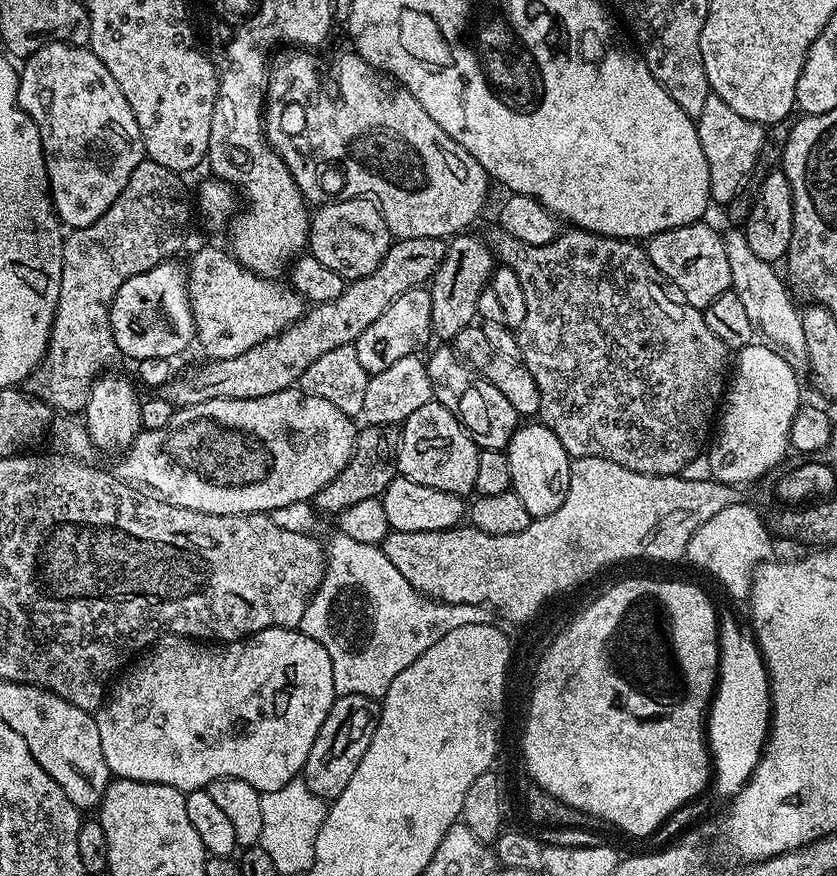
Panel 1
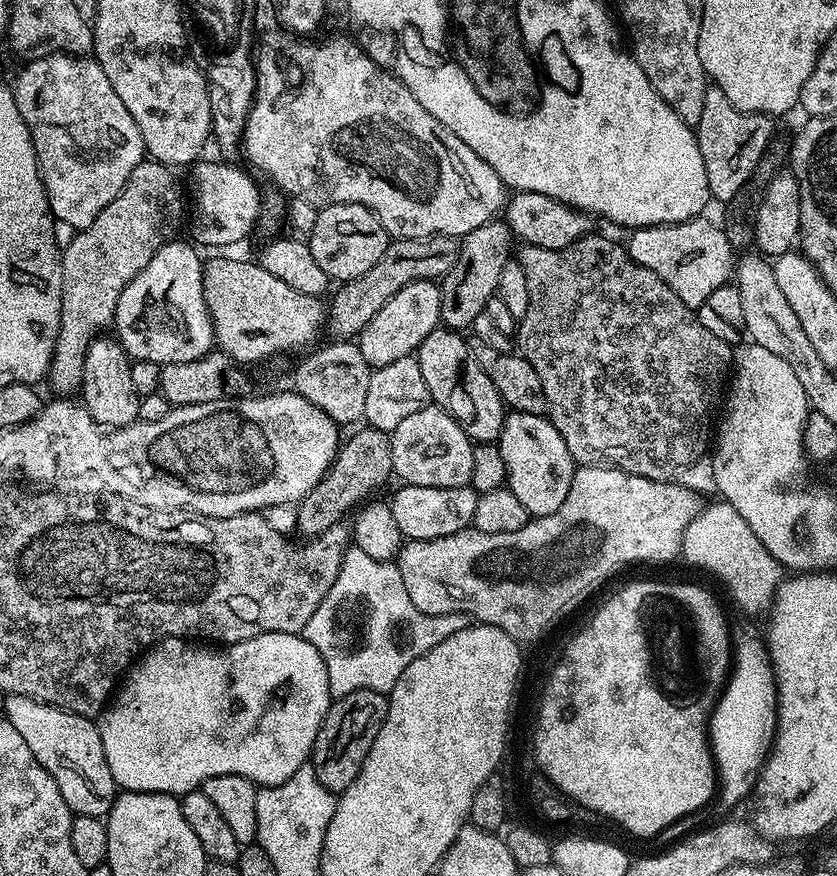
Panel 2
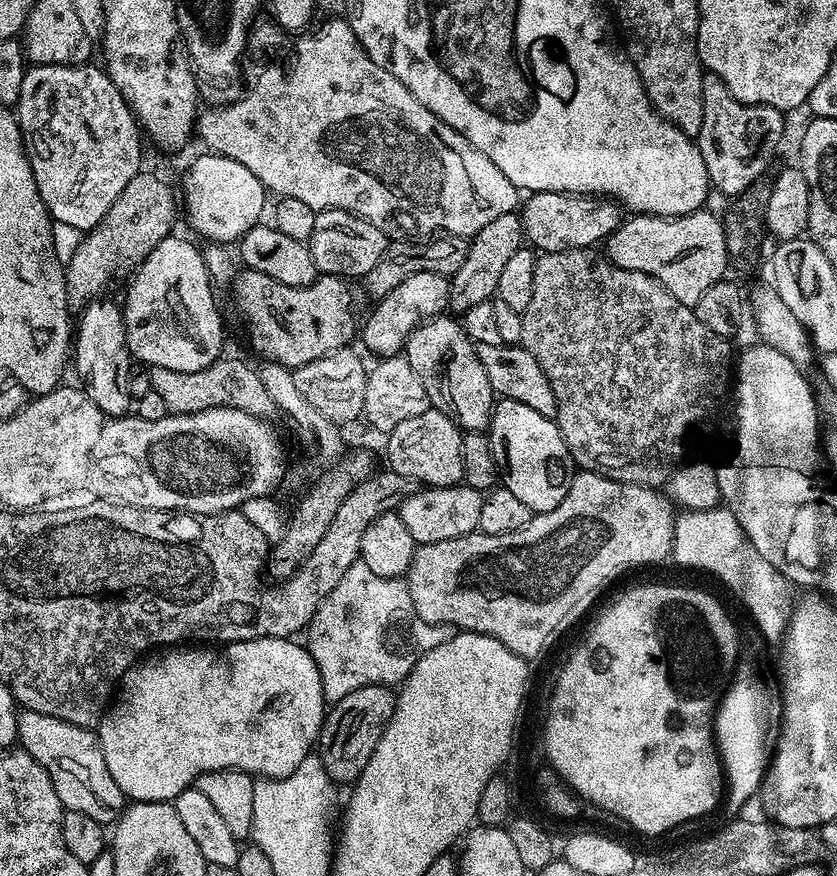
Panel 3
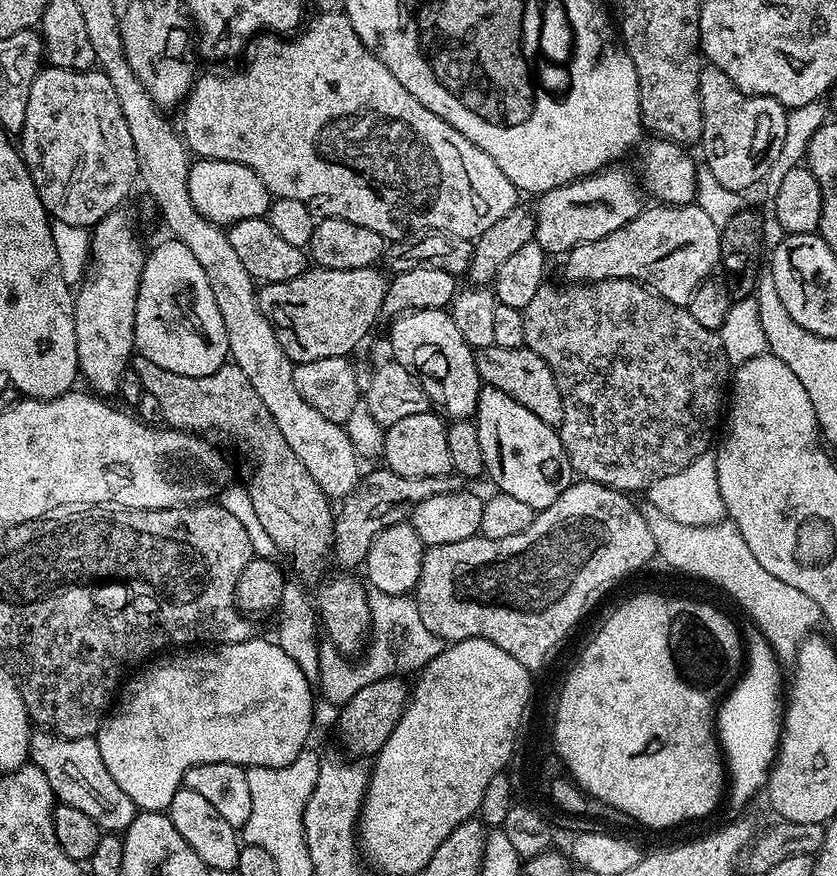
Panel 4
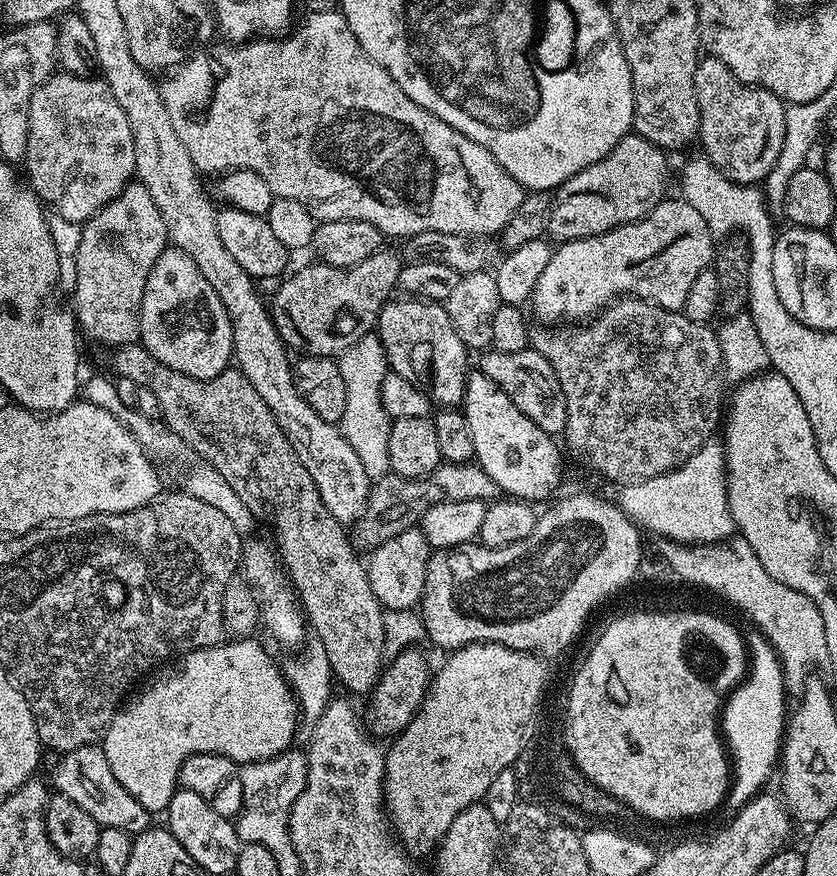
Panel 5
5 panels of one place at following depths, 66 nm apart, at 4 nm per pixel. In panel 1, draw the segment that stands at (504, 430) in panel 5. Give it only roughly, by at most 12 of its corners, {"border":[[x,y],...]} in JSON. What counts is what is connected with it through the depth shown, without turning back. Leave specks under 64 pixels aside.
{"border":[[546,425],[508,443],[511,491],[534,518],[570,490],[572,460]]}

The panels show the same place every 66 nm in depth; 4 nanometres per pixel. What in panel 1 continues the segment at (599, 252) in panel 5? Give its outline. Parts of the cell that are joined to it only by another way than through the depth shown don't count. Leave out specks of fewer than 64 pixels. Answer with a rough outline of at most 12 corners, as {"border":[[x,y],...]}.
{"border":[[708,222],[646,241],[679,299],[702,310],[731,289],[723,235]]}

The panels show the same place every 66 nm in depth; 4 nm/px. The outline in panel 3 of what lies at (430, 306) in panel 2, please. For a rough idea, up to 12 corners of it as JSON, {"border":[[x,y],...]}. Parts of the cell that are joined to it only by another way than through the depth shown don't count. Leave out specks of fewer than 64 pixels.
{"border":[[423,272],[375,301],[363,321],[373,357],[448,308],[449,277]]}

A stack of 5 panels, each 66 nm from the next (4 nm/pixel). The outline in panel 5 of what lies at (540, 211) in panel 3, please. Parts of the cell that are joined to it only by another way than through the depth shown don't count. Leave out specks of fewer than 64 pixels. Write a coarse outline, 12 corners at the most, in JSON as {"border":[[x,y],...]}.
{"border":[[635,134],[555,189],[556,242],[641,220],[669,195],[665,149]]}

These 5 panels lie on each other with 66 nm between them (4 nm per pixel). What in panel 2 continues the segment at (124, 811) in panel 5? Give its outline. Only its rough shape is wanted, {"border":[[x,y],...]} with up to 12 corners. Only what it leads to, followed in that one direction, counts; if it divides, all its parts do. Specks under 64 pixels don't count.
{"border":[[25,696],[3,719],[77,816],[118,789],[97,721]]}

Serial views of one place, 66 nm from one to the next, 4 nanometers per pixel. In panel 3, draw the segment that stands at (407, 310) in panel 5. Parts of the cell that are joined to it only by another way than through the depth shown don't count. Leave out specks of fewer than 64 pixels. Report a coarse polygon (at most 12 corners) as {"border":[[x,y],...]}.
{"border":[[441,314],[404,344],[429,405],[484,432],[494,393],[463,323]]}

